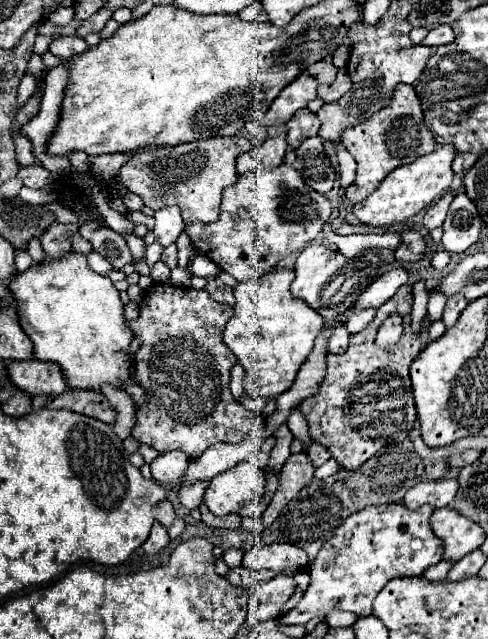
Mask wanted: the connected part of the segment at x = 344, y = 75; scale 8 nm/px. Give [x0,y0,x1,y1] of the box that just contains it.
[318,70,352,104]

